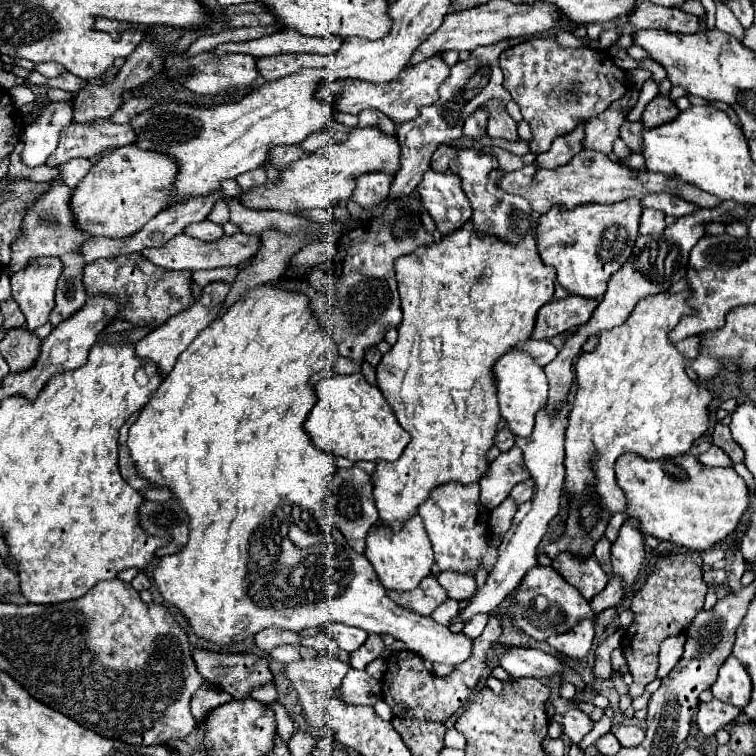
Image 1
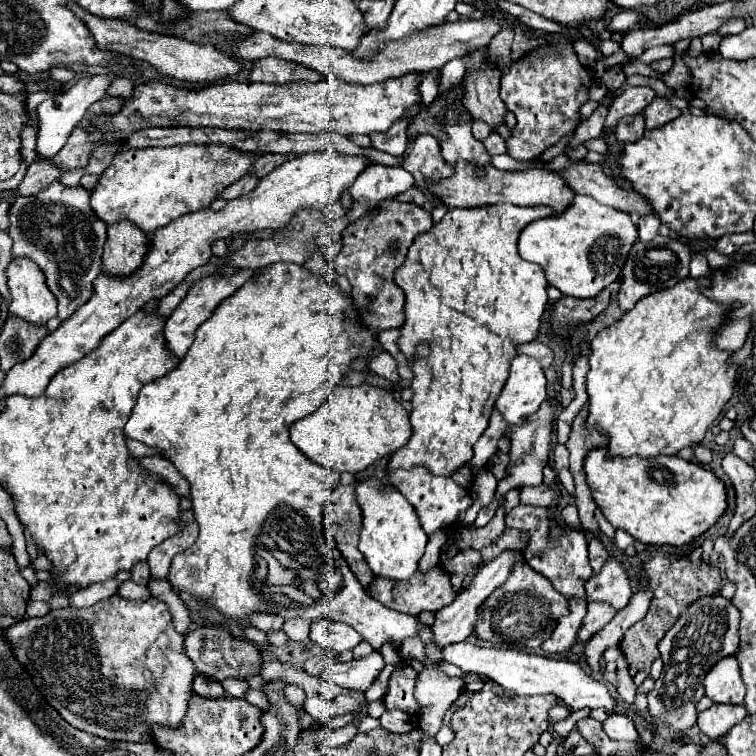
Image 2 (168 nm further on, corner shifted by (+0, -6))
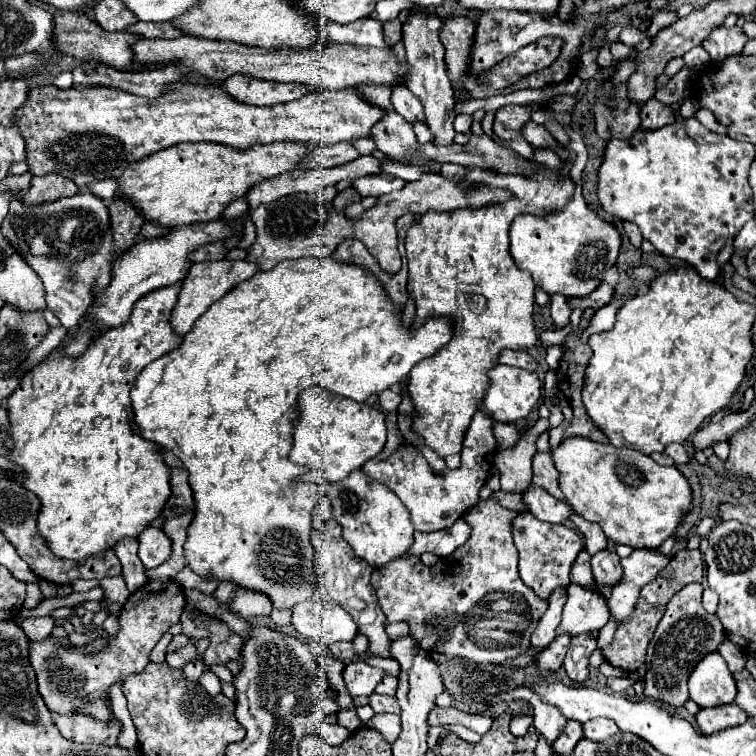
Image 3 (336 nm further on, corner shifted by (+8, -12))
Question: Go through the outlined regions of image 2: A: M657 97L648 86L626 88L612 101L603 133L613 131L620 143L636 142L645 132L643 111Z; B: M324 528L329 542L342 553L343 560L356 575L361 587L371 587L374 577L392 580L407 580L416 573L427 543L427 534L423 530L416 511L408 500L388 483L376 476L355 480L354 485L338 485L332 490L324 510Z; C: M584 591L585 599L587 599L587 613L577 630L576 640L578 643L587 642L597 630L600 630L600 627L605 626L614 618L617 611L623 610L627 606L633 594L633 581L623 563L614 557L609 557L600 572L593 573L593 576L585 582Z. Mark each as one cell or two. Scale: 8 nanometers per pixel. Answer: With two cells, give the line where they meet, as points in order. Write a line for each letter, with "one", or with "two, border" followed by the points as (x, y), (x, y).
A: two, border (642, 113), (639, 112), (622, 117), (615, 124), (613, 130)
B: two, border (354, 485), (355, 500), (361, 517), (357, 547), (374, 576)
C: two, border (587, 603), (589, 601), (603, 601), (617, 610)

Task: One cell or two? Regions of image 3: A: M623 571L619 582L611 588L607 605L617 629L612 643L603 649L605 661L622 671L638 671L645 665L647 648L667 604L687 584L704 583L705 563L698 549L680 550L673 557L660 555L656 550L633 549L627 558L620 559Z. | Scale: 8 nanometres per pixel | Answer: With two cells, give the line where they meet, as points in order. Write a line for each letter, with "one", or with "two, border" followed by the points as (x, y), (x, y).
A: two, border (670, 556), (667, 564), (658, 575), (640, 590), (633, 611), (617, 627)

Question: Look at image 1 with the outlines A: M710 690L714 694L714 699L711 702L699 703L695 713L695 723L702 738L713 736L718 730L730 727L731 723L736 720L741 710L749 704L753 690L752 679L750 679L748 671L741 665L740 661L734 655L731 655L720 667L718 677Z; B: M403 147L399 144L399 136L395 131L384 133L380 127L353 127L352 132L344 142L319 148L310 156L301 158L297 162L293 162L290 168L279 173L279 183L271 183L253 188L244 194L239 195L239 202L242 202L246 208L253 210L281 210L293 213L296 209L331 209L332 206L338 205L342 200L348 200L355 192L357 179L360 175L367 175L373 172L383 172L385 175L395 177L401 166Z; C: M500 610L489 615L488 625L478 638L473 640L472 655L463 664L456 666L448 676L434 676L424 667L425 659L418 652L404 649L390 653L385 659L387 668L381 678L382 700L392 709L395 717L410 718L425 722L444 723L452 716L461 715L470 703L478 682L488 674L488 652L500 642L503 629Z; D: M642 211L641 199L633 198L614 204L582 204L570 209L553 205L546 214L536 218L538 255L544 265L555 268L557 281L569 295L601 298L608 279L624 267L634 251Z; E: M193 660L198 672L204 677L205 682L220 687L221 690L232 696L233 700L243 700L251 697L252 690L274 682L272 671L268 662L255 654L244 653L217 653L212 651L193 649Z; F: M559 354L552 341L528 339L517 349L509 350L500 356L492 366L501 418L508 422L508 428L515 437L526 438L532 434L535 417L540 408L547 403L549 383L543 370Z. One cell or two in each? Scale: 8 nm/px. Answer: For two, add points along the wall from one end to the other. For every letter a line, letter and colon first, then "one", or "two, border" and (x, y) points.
A: two, border (714, 699), (726, 701), (741, 709)
B: one
C: one
D: one
E: one
F: two, border (517, 349), (525, 351), (542, 367)

